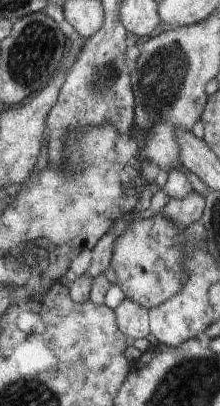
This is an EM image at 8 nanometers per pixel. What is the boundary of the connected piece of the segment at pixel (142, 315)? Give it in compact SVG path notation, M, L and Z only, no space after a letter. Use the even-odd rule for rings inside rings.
M123 299L115 309L115 317L119 320L119 328L126 337L138 339L150 335L148 311L131 299Z

